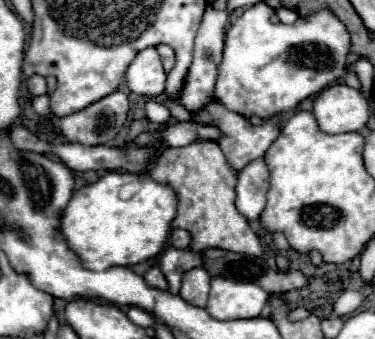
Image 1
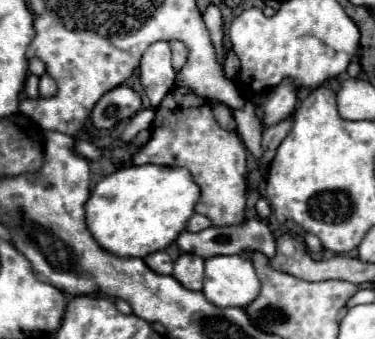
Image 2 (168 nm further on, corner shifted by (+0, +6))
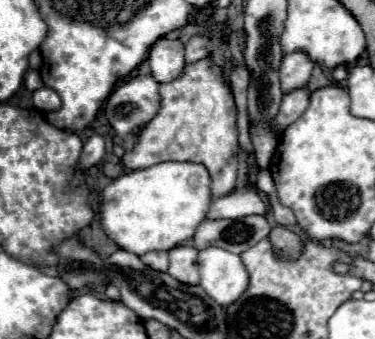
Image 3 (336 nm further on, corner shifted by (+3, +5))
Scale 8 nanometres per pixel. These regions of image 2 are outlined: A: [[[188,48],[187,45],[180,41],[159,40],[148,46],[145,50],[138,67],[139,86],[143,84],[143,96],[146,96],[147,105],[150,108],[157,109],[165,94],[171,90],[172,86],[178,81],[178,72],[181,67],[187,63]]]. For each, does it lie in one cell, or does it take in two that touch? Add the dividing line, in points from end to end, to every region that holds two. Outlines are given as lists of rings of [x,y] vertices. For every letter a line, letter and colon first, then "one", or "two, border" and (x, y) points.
A: two, border (170, 41), (171, 64), (177, 72)

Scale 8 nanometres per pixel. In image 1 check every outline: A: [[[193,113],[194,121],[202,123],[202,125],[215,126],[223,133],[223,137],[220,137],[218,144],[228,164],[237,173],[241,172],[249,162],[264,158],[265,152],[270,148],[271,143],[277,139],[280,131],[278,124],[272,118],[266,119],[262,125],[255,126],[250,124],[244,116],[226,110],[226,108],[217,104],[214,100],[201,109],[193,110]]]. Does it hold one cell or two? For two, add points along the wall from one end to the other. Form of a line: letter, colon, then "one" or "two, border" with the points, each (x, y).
A: one

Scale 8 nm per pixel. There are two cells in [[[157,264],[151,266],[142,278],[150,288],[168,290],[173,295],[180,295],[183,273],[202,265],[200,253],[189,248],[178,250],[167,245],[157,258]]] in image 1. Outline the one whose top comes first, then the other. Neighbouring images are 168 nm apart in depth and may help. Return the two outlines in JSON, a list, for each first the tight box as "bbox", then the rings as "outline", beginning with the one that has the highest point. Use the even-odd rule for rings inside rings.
[{"bbox":[157,245,203,295],"outline":[[[170,245],[166,246],[157,259],[158,268],[168,283],[168,292],[173,295],[180,295],[183,273],[201,266],[203,262],[200,253],[193,252],[189,248],[178,250]]]},{"bbox":[142,264,168,290],"outline":[[[157,264],[151,266],[142,278],[145,279],[146,284],[150,285],[150,288],[168,290],[168,283]]]}]

